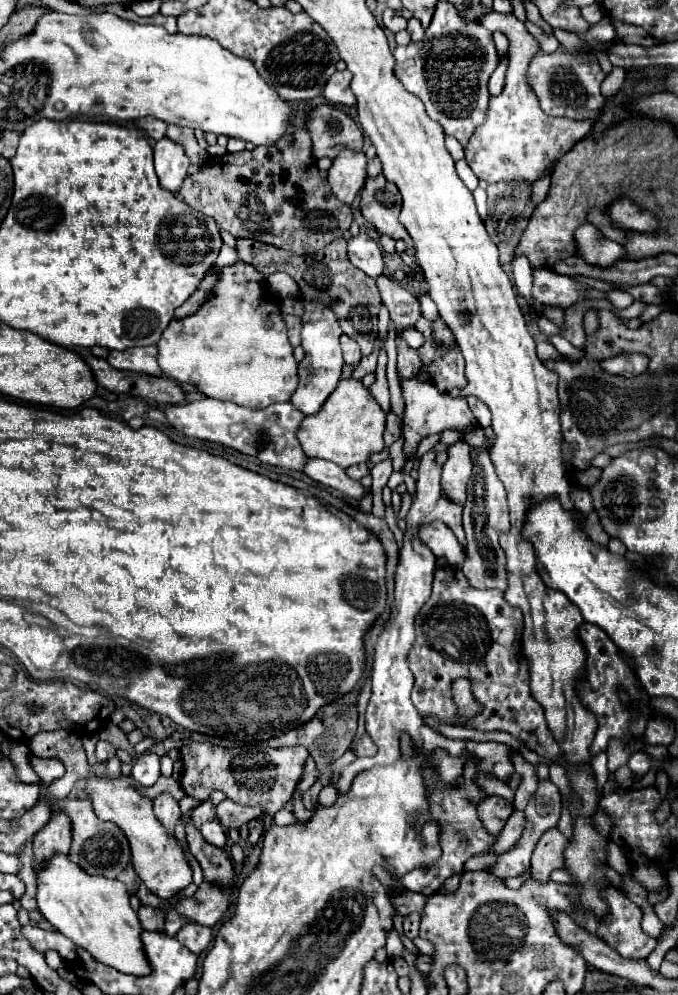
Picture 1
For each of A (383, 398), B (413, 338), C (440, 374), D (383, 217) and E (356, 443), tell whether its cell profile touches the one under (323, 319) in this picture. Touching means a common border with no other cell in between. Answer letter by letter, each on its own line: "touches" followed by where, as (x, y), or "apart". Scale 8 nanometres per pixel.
A: apart
B: apart
C: apart
D: apart
E: touches (325, 399)

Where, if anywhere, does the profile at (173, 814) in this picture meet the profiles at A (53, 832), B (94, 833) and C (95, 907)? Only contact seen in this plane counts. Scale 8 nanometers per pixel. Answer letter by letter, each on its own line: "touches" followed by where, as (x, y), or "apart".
A: apart
B: apart
C: apart

